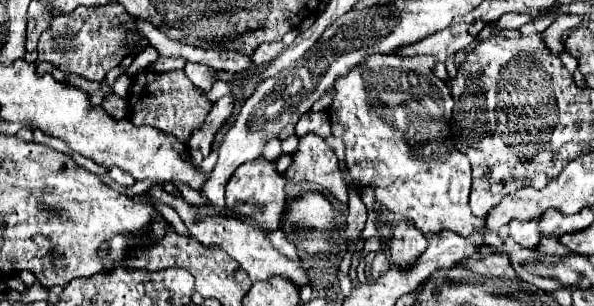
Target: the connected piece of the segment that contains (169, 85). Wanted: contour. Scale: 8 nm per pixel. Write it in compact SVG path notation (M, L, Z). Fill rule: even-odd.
M183 70L165 72L165 74L139 74L133 78L133 86L129 92L129 110L131 122L135 126L153 126L163 130L165 134L175 134L181 142L187 142L191 132L199 128L211 110L211 102L205 98L205 92L195 88Z

